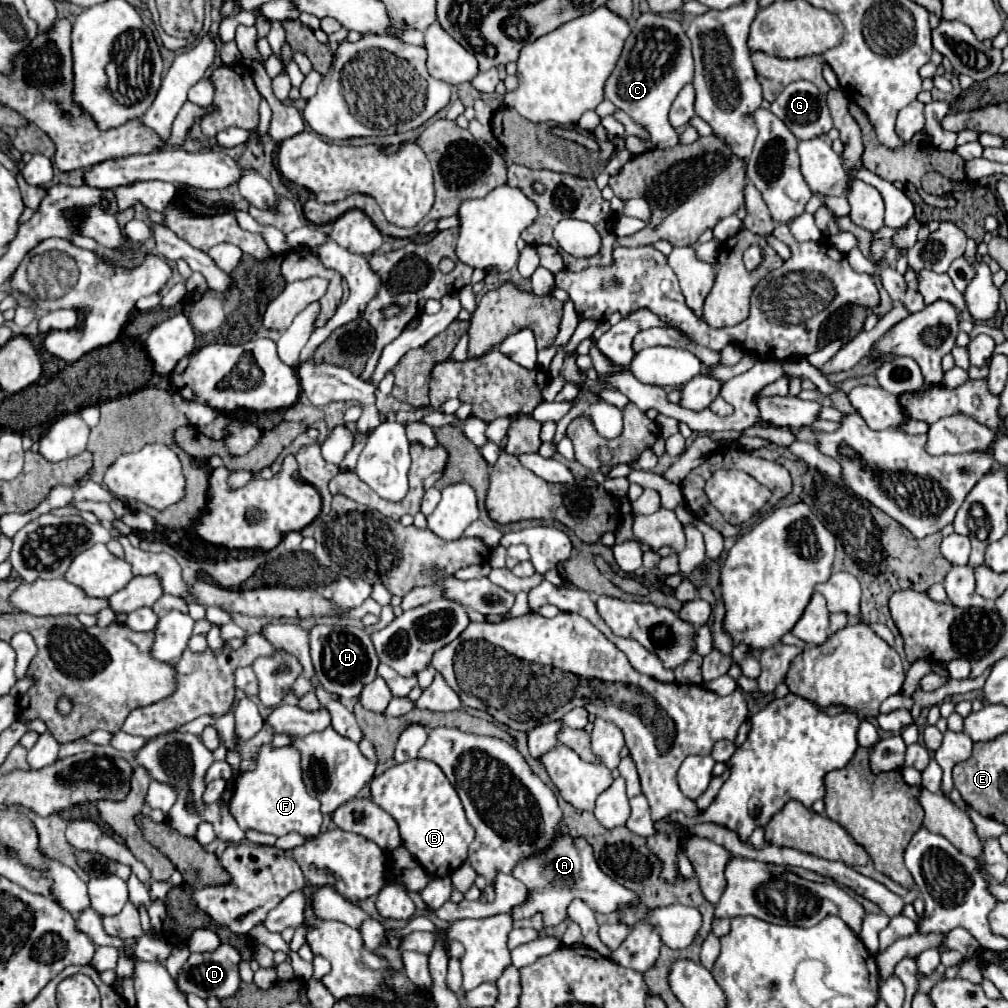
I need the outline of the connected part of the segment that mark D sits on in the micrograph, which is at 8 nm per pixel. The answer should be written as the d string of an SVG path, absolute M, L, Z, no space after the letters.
M221 944L215 952L191 954L177 978L181 992L193 992L201 998L227 998L239 990L239 964L243 958L231 944Z

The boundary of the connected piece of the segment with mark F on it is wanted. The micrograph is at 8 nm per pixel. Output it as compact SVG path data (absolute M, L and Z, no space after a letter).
M271 742L259 748L259 754L255 756L255 770L241 772L235 780L229 812L243 830L259 830L275 836L285 836L289 832L317 836L323 820L319 800L305 788L299 750L293 744L277 748Z

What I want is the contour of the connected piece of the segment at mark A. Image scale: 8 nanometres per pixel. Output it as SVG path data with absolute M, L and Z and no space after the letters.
M563 834L561 838L557 838L555 844L547 852L543 852L539 856L531 856L525 862L517 864L513 868L513 876L517 880L521 880L531 892L529 900L523 906L517 906L511 910L513 916L515 918L529 918L535 912L541 912L545 926L555 926L555 924L563 922L565 910L573 898L585 900L591 910L597 910L601 914L613 912L623 904L637 902L637 896L631 890L627 890L621 884L617 884L615 880L611 880L597 866L591 846L583 838L575 840L569 834Z

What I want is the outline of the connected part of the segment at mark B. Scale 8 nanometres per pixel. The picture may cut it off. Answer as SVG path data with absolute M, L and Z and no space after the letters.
M411 760L389 768L385 774L373 778L371 798L395 818L403 846L431 878L443 878L467 860L467 850L475 832L465 818L455 788L437 764L429 760Z

